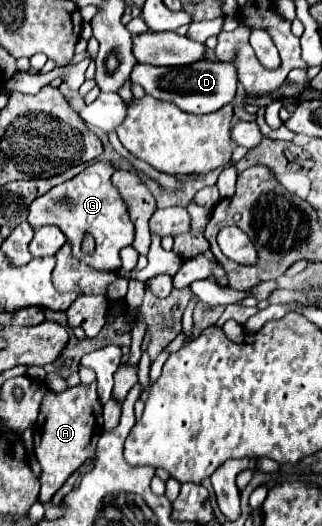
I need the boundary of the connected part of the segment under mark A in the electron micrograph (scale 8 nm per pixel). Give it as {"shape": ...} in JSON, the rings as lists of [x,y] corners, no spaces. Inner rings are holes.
{"shape":[[[79,384],[67,388],[61,394],[47,392],[41,402],[39,418],[33,426],[35,434],[35,456],[41,464],[41,492],[39,502],[49,502],[51,496],[65,484],[65,480],[89,458],[95,456],[97,440],[101,428],[97,424],[97,414],[101,414],[101,402],[97,396],[97,384]]]}

